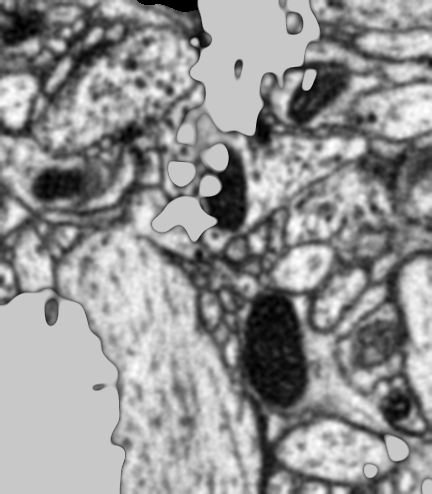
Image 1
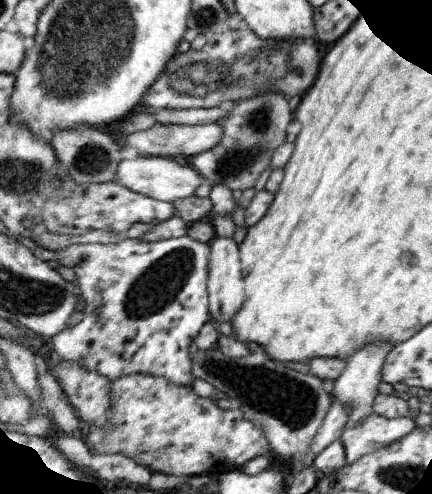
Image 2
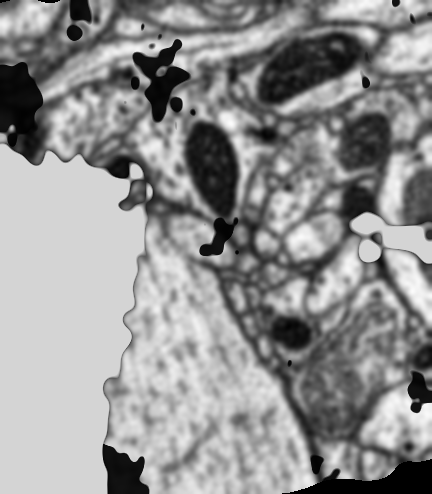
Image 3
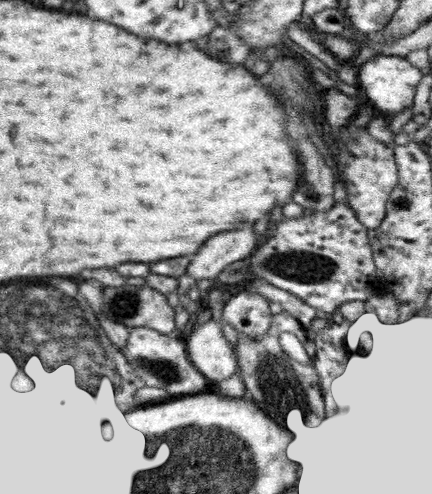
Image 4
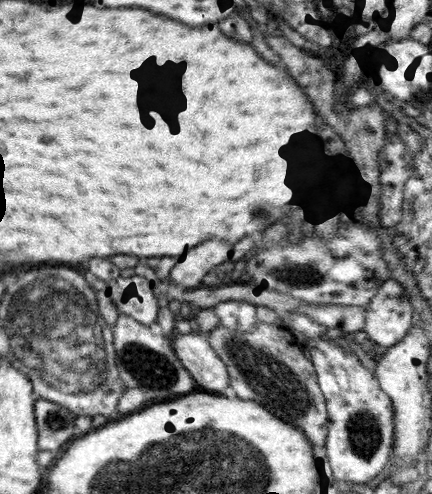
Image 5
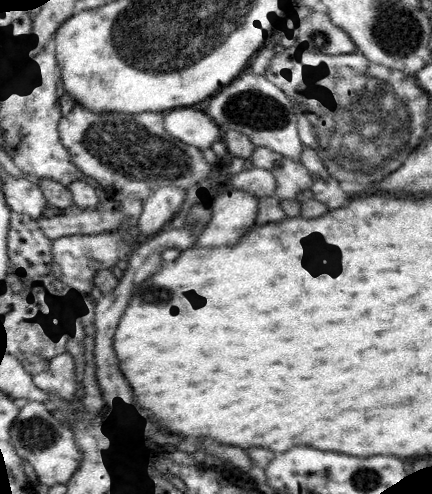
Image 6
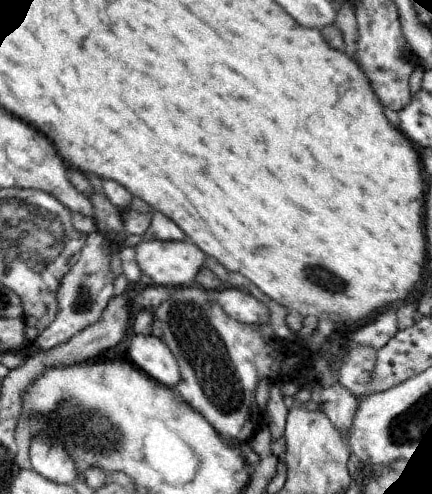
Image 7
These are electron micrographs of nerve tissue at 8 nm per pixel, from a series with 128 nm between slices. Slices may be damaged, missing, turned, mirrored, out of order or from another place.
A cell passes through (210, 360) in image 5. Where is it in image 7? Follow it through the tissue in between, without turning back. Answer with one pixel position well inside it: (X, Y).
(150, 354)

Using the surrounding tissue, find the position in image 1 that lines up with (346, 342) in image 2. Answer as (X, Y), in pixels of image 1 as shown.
(55, 262)

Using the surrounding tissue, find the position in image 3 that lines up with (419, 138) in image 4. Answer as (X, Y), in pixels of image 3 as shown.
(46, 76)

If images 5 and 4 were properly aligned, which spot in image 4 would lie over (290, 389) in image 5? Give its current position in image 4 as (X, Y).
(294, 378)

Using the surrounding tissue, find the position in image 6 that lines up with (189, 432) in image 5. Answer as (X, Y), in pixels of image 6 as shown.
(197, 63)

